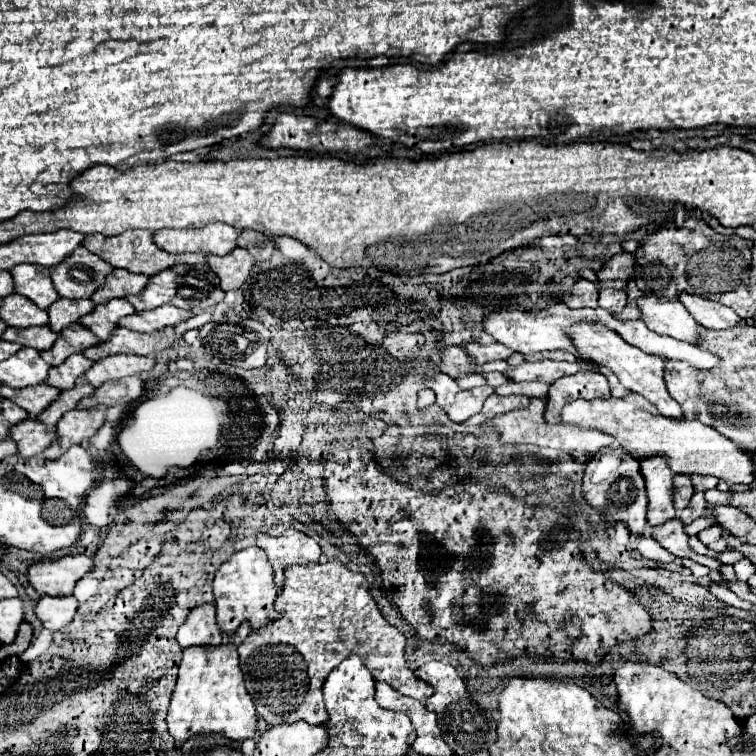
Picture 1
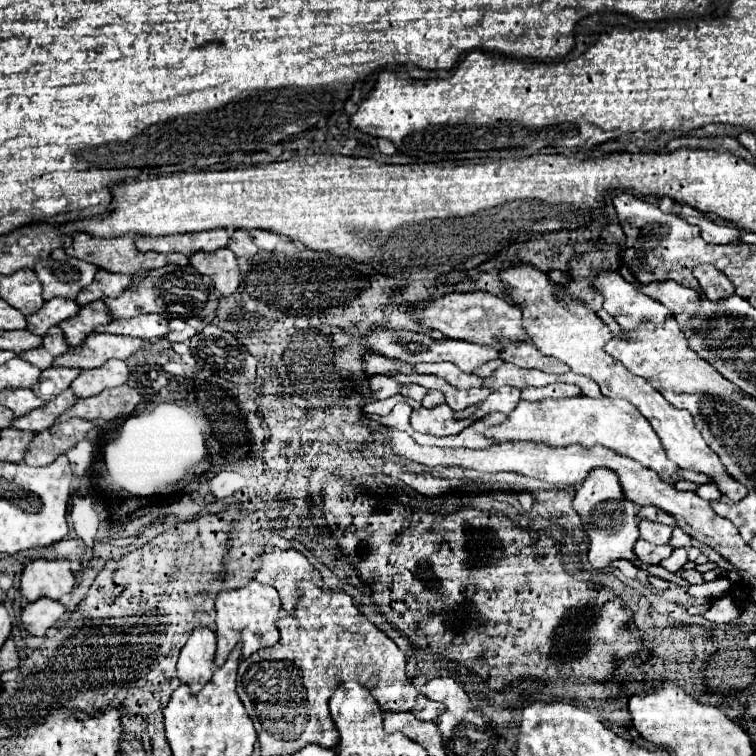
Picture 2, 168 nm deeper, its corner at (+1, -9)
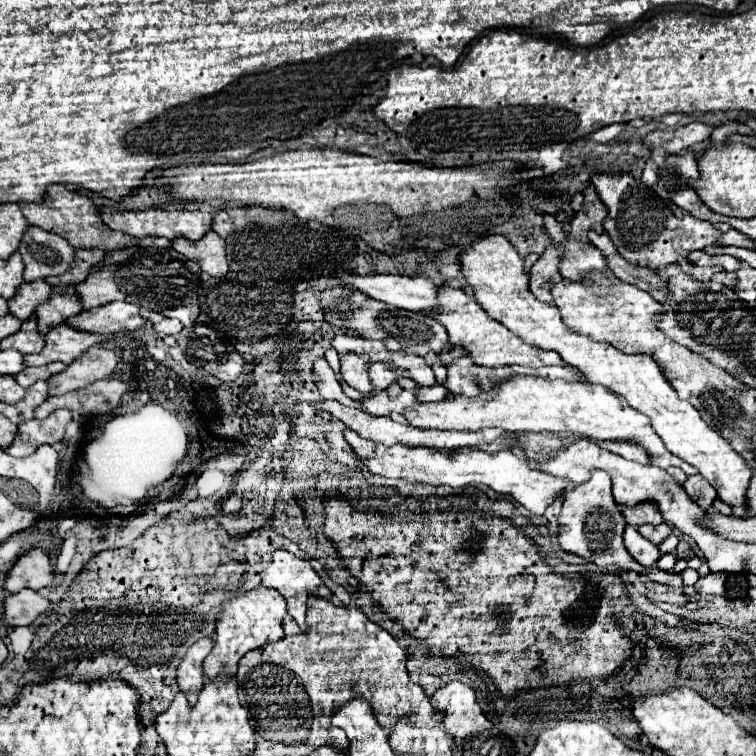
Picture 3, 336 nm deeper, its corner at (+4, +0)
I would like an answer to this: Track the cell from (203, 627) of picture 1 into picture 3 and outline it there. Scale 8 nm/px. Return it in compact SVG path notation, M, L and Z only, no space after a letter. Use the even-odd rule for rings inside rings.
M202 638L196 644L190 646L186 652L184 660L178 666L178 688L184 694L200 694L204 686L204 672L202 672L202 662L204 658L212 652L212 640Z

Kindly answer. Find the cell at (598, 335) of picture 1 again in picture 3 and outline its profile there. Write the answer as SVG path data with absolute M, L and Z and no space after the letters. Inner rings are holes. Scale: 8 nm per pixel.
M500 234L482 236L474 244L466 246L460 254L462 274L466 276L468 286L472 286L476 302L490 318L502 322L522 340L544 348L554 350L562 356L564 362L578 368L588 382L602 384L616 394L624 396L628 404L646 414L652 422L654 432L662 438L664 446L684 462L698 468L698 472L716 488L718 498L728 506L746 506L746 490L752 478L752 468L744 464L744 458L736 454L726 438L712 426L708 426L698 410L678 398L676 390L664 378L660 366L648 358L648 354L624 354L610 346L608 342L596 342L588 336L574 334L562 322L560 310L554 304L538 302L528 290L528 274L524 272L524 260L516 248Z

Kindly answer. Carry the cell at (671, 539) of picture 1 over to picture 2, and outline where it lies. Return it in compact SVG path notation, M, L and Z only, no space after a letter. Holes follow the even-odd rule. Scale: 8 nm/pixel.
M639 539L635 543L635 555L643 561L643 563L659 563L661 559L667 559L671 555L673 547L669 543L665 545L653 545L653 543L647 543L645 539Z

